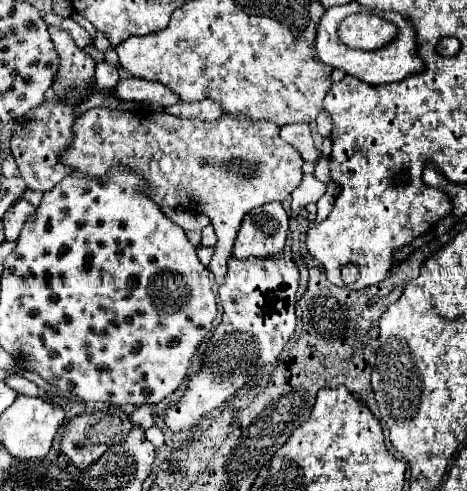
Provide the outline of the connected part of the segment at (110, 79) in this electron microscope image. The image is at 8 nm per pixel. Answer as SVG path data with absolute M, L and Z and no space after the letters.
M98 63L96 69L94 69L94 85L92 89L88 89L88 95L94 95L98 91L110 91L116 83L120 81L120 75L118 75L118 69L110 63Z

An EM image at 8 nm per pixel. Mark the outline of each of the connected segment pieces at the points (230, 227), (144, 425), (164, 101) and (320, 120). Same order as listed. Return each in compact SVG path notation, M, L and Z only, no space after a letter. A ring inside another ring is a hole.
M96 107L86 111L74 121L72 143L60 153L60 163L80 171L82 175L106 175L114 165L124 165L136 169L146 177L152 189L152 199L160 207L186 209L210 217L216 229L218 243L208 269L216 275L218 283L224 283L228 257L232 257L232 243L236 241L236 231L248 211L270 201L284 201L302 181L302 157L290 143L280 139L280 129L274 123L260 121L248 123L244 119L232 119L222 115L216 121L182 119L168 115L166 111L136 111L124 113L120 109Z
M148 404L140 406L138 410L132 414L131 419L135 424L146 431L152 427L154 423L153 406Z
M128 77L122 79L114 89L112 97L118 101L140 101L140 103L156 103L162 107L174 105L178 97L168 91L168 87L156 83L156 81L146 81L146 79L136 79Z
M322 111L322 113L316 117L316 125L318 125L318 133L320 133L322 137L330 137L334 123L332 123L332 119L330 119L330 115L328 115L326 111Z

